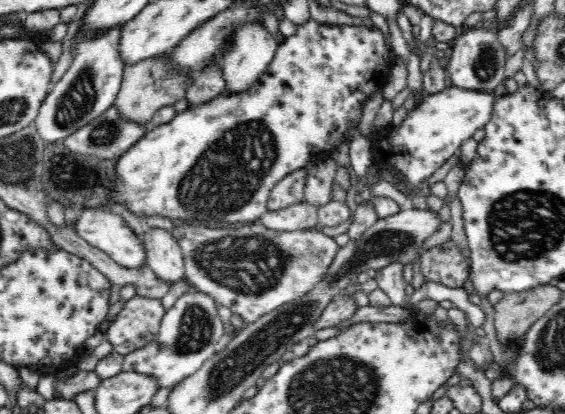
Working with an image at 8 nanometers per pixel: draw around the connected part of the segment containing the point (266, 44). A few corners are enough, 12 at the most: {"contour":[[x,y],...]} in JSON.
{"contour":[[258,23],[240,27],[223,58],[230,93],[266,72],[278,45]]}

